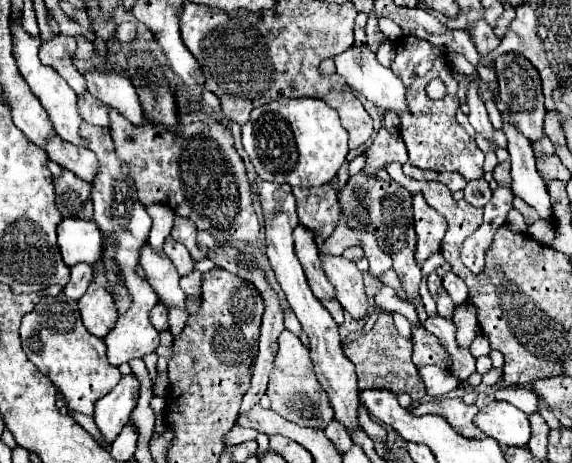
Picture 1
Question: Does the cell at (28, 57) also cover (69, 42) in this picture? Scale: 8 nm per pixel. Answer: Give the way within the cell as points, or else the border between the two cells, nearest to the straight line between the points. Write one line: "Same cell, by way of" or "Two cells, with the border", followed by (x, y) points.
Two cells, with the border (42, 43), (39, 50), (40, 61), (44, 65), (55, 69), (68, 82), (68, 85), (74, 89), (77, 96)

